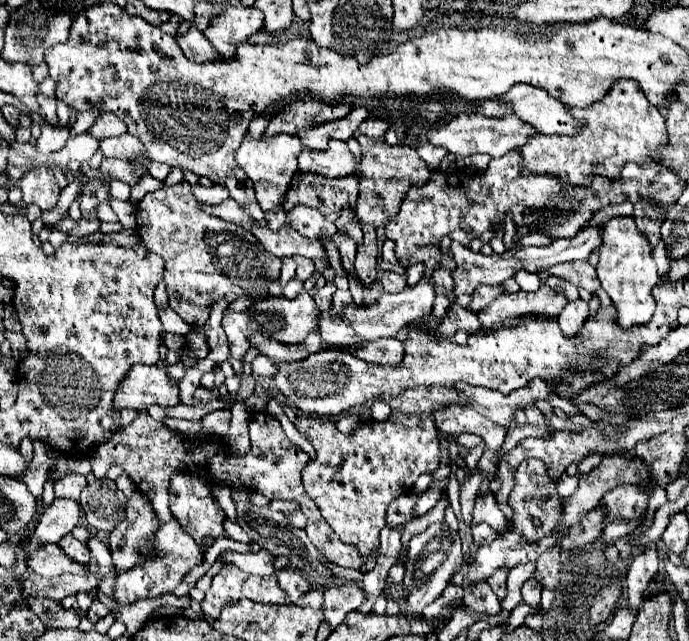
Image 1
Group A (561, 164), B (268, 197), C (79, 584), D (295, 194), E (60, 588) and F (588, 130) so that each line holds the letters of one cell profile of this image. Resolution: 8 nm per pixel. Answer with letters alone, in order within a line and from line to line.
A F
B
C E
D

